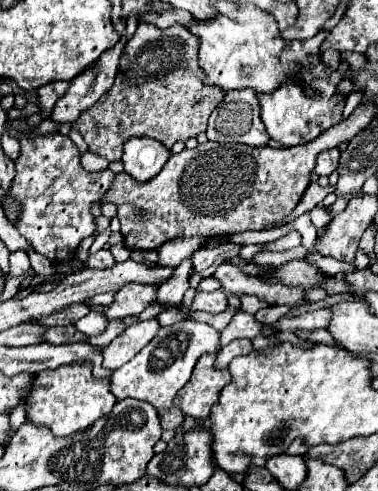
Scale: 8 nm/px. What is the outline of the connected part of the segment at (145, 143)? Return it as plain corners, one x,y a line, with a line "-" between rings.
133,137
125,143
123,165
125,173
131,175
137,183
153,179
169,159
169,151
163,143
145,137

